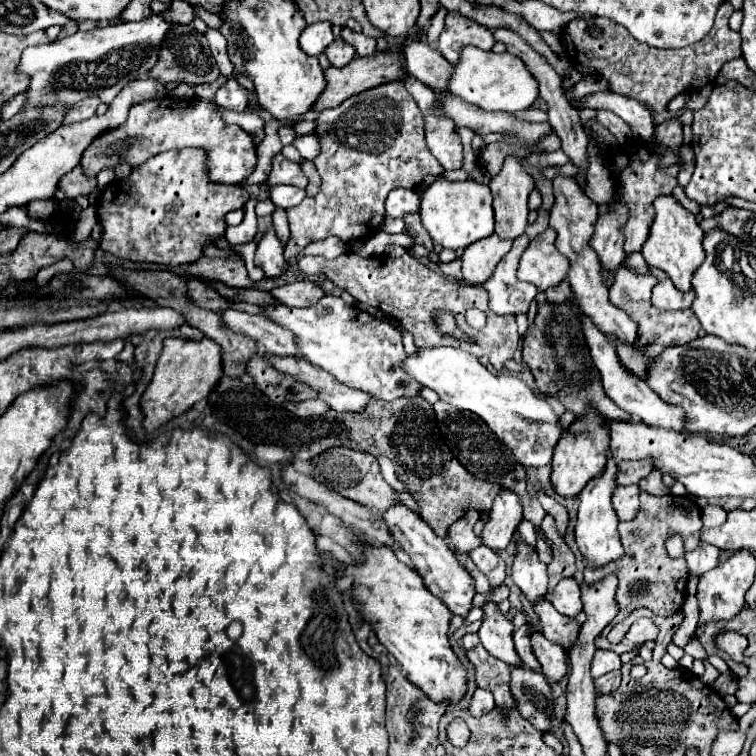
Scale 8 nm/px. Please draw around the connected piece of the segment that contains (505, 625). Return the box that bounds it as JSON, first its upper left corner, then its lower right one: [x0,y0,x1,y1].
[478,603,522,665]

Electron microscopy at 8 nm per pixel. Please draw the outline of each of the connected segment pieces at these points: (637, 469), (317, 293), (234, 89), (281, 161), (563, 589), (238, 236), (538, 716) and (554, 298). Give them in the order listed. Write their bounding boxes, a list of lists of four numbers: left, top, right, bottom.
[[618,457,654,485],[270,281,324,307],[214,81,248,111],[268,155,308,187],[548,577,582,617],[225,198,258,246],[510,667,552,731],[546,281,574,303]]

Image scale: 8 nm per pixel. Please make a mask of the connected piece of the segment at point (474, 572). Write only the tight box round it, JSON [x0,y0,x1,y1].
[466,561,491,594]

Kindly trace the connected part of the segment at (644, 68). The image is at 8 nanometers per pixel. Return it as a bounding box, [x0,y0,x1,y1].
[564,1,742,113]

